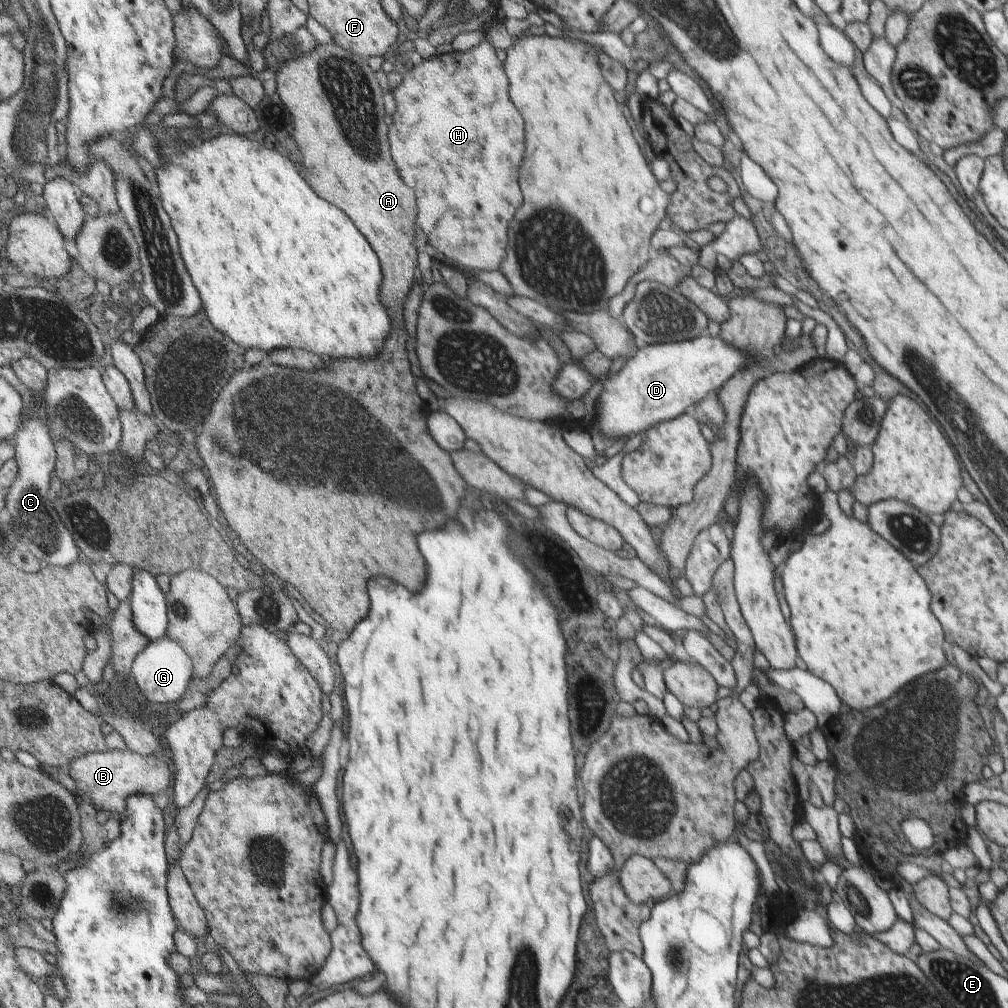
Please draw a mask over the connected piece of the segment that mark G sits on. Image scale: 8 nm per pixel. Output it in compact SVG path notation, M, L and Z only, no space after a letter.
M166 636L151 641L147 648L135 659L132 666L132 676L138 692L149 702L175 704L191 684L194 666L191 657L186 654L183 647L173 639Z

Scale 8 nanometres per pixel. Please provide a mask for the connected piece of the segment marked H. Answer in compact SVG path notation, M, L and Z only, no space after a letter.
M484 39L470 51L441 52L428 59L423 59L417 66L409 67L402 74L402 81L395 86L392 96L395 100L395 111L391 115L391 124L388 130L389 150L400 178L409 186L413 186L417 197L417 226L425 234L427 242L446 256L455 260L458 265L466 266L470 270L499 270L507 254L507 230L516 214L515 210L520 208L521 196L517 188L517 168L523 158L523 120L521 114L515 110L515 106L507 98L507 76L501 68L499 60L495 58L494 48L491 48L489 40Z

